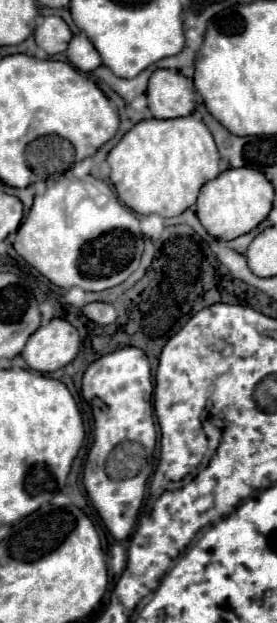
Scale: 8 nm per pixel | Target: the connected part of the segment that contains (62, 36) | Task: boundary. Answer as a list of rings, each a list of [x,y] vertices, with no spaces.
[[[41,17],[35,29],[35,43],[47,53],[57,55],[67,49],[71,41],[71,29],[61,17]]]

